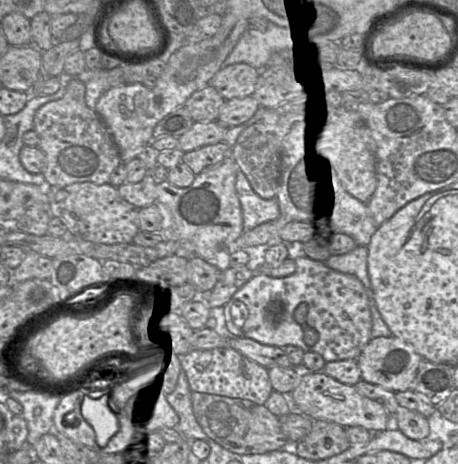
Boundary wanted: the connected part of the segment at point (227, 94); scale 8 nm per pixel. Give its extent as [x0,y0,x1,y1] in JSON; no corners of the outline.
[210,63,259,99]

